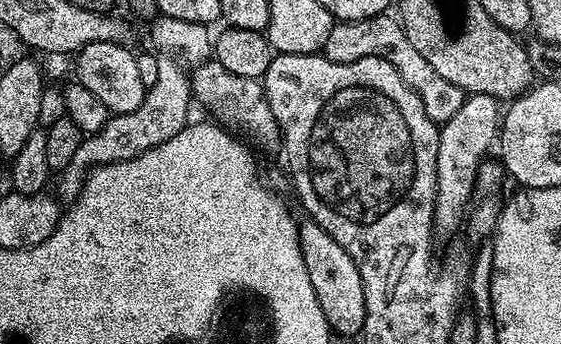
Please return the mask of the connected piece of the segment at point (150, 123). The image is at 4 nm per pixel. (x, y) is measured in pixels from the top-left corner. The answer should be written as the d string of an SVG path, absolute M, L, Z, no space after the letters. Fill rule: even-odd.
M165 17L163 26L153 26L153 36L160 50L157 57L157 84L147 87L147 95L132 114L108 117L101 132L84 137L81 148L73 152L73 160L61 172L63 190L68 196L74 196L82 190L83 180L92 168L141 156L141 152L149 152L165 144L165 140L173 140L177 132L189 125L193 95L191 75L188 67L183 67L183 61L198 64L212 57L213 34L207 30L210 29L202 22Z

